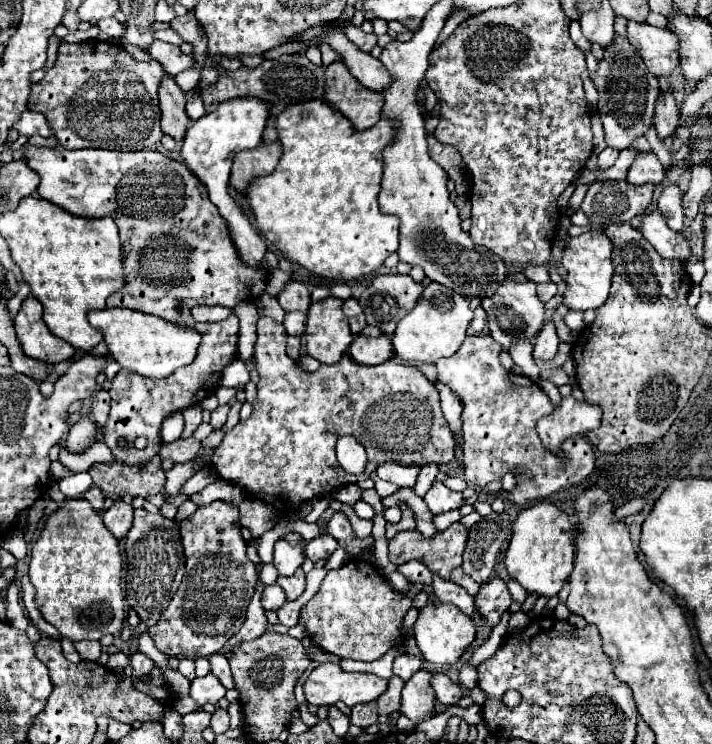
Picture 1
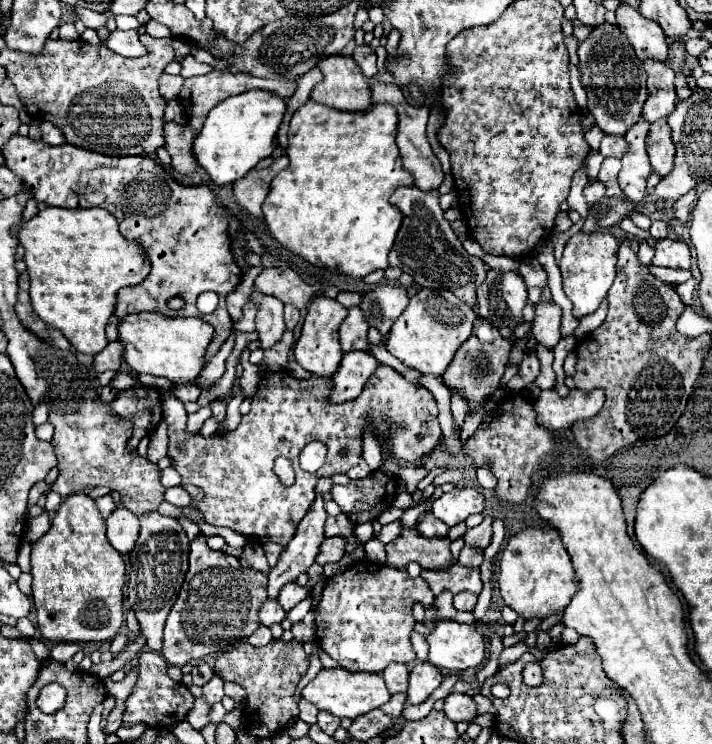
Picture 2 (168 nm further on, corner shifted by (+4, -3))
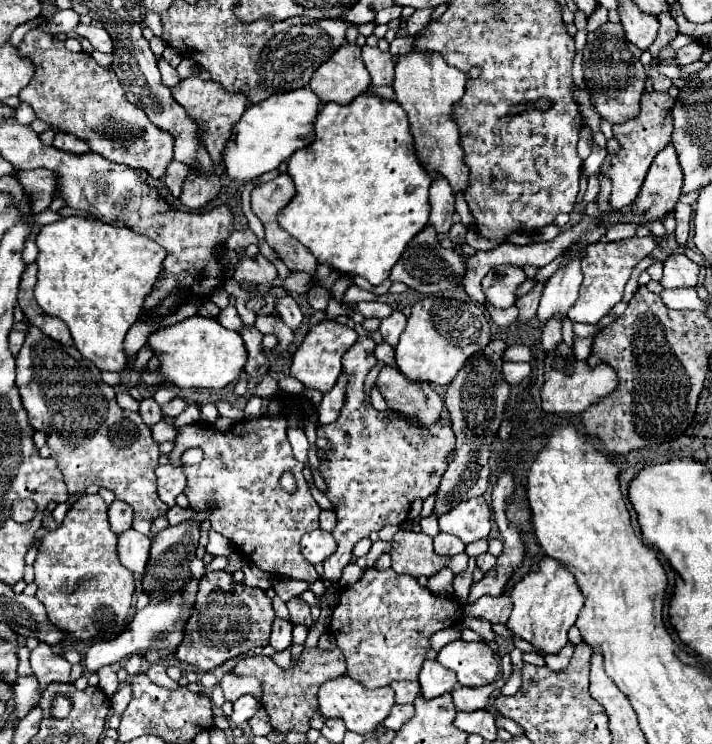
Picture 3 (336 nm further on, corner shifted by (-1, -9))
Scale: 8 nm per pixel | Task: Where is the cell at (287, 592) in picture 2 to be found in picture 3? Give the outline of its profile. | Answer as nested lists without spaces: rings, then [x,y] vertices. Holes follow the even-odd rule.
[[[293,597],[293,599],[287,603],[287,607],[289,607],[289,613],[291,613],[291,621],[293,621],[295,625],[305,625],[307,629],[313,625],[311,613],[309,613],[309,605],[303,603],[299,597]]]

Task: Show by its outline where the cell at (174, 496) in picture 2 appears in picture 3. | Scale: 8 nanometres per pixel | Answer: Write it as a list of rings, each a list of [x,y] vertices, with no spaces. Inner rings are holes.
[[[171,507],[169,511],[167,511],[167,521],[169,521],[169,525],[179,525],[179,523],[183,523],[183,521],[187,521],[187,519],[205,519],[205,515],[201,515],[201,513],[197,513],[197,511],[193,511],[193,509],[181,509],[181,507]]]

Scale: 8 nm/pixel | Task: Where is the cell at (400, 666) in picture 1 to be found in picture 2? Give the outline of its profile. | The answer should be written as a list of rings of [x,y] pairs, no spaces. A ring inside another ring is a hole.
[[[392,663],[388,665],[382,675],[384,675],[384,681],[388,685],[388,691],[390,693],[400,693],[400,691],[406,691],[408,689],[408,665],[404,663]]]

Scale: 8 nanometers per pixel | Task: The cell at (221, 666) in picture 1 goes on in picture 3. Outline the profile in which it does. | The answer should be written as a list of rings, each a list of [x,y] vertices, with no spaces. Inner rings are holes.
[[[243,695],[243,697],[239,697],[239,699],[233,703],[231,721],[233,721],[235,725],[243,725],[243,723],[247,723],[247,721],[257,713],[257,709],[259,709],[257,699],[251,697],[251,695]]]

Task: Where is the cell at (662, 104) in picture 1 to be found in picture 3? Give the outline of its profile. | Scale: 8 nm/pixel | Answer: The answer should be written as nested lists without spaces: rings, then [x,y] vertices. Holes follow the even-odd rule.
[[[667,145],[655,159],[645,177],[641,193],[631,207],[633,215],[643,215],[645,221],[661,221],[669,215],[681,195],[683,173],[673,145]]]

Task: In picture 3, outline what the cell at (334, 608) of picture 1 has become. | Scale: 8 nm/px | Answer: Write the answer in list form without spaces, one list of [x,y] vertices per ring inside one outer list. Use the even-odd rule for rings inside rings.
[[[375,567],[365,569],[363,577],[347,587],[341,597],[339,605],[333,609],[331,615],[331,633],[337,639],[339,649],[347,659],[347,675],[359,681],[361,685],[373,687],[387,687],[393,681],[415,681],[421,665],[427,657],[427,649],[431,647],[429,639],[435,631],[451,627],[463,619],[463,605],[457,599],[445,599],[429,593],[427,587],[421,587],[417,579],[409,575],[397,575],[393,569],[379,571]]]

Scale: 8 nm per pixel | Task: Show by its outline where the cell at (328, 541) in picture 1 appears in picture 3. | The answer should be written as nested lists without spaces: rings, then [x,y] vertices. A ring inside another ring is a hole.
[[[359,337],[359,341],[345,353],[343,357],[343,373],[347,375],[345,405],[335,423],[317,427],[317,435],[329,441],[329,447],[323,449],[325,459],[319,463],[319,473],[327,485],[325,495],[329,497],[333,511],[337,515],[337,525],[333,529],[337,551],[323,561],[325,571],[321,575],[321,579],[329,583],[339,581],[343,567],[351,561],[351,549],[359,539],[369,537],[369,533],[373,531],[381,531],[385,525],[401,525],[403,521],[407,521],[409,509],[415,499],[425,501],[429,495],[437,491],[439,481],[447,469],[447,457],[455,449],[455,433],[449,421],[439,419],[433,425],[425,427],[405,417],[403,413],[393,413],[393,409],[377,411],[373,405],[365,403],[365,377],[371,371],[371,367],[377,363],[373,349],[375,349],[375,341],[371,337]]]

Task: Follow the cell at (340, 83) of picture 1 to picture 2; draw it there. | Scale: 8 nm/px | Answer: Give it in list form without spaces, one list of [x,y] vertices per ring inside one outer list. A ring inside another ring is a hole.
[[[330,55],[318,63],[324,79],[312,89],[310,99],[334,109],[360,113],[372,107],[368,79],[352,57]]]

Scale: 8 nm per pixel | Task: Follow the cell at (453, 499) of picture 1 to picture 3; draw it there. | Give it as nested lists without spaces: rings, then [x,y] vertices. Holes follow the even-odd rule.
[[[473,497],[459,503],[449,513],[439,517],[439,529],[459,537],[463,543],[487,539],[491,531],[491,509],[483,497]]]

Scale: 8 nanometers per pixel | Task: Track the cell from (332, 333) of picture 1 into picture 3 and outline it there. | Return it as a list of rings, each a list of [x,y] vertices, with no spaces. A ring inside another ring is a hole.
[[[335,321],[317,323],[307,333],[307,337],[301,343],[301,347],[295,351],[289,375],[295,377],[297,381],[301,381],[309,389],[317,389],[321,393],[327,393],[335,385],[337,377],[341,375],[341,357],[343,357],[343,353],[349,347],[353,347],[357,339],[359,339],[359,335],[355,333],[355,329],[351,329],[347,325],[339,325]]]

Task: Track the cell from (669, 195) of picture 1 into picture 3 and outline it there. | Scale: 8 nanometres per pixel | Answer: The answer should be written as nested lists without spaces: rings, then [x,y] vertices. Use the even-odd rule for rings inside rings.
[[[633,237],[633,239],[625,239],[625,241],[615,241],[615,243],[599,241],[595,245],[589,245],[587,255],[581,263],[585,279],[581,283],[579,297],[573,303],[573,309],[569,309],[569,319],[577,321],[577,323],[595,325],[603,315],[607,315],[623,299],[625,285],[627,285],[635,265],[641,259],[649,257],[653,253],[653,249],[655,249],[655,241],[651,237]]]

